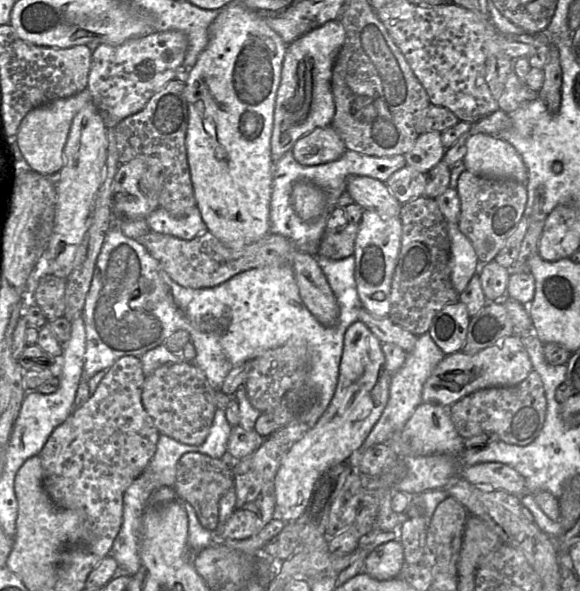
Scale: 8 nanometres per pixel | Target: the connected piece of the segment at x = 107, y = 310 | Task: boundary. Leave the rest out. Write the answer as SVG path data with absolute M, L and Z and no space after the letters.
M112 226L108 232L106 233L106 236L105 236L105 239L104 239L104 242L102 244L102 247L101 247L101 250L98 254L98 257L97 257L97 260L96 260L96 263L95 263L95 269L94 269L94 272L93 272L93 277L92 277L92 280L91 280L91 284L90 284L90 288L89 288L89 291L86 295L86 299L85 299L85 305L84 305L84 309L83 309L83 319L84 319L84 326L85 326L85 332L86 332L86 350L85 350L85 356L84 356L84 366L83 366L83 378L86 379L86 381L88 381L91 377L93 377L97 372L101 371L101 370L108 370L119 358L123 357L123 356L128 356L128 355L131 355L131 356L137 356L140 358L141 360L141 363L142 363L142 369L143 369L143 374L145 377L151 375L157 368L159 368L160 366L164 365L164 364L167 364L167 363L181 363L181 362L186 362L184 357L183 357L183 353L173 353L171 351L169 351L167 349L167 347L163 344L164 341L166 340L166 338L168 338L172 333L174 333L175 331L177 330L185 330L187 331L189 334L190 334L190 337L191 337L191 343L193 344L193 346L195 347L195 350L196 350L196 356L195 356L195 359L193 362L187 362L187 363L193 363L195 366L197 366L206 376L206 378L208 379L210 385L214 388L214 389L220 389L222 384L223 384L223 381L226 377L226 375L229 373L229 371L231 369L233 369L234 367L240 365L241 363L245 363L245 362L250 362L251 360L253 360L254 358L256 357L259 357L261 355L263 355L265 352L269 351L269 350L272 350L272 349L275 349L277 347L280 347L282 346L283 344L285 344L288 340L290 340L291 338L297 338L297 339L301 339L303 340L307 347L308 347L308 350L310 352L310 355L311 355L311 359L312 359L312 363L311 363L311 369L310 369L310 372L308 374L308 377L306 380L311 380L311 383L313 384L313 386L316 386L316 389L318 390L318 394L319 394L319 400L317 402L317 407L316 407L316 411L314 413L312 413L312 415L310 416L310 418L308 419L307 421L307 424L309 426L309 429L312 428L316 422L318 421L318 419L321 417L321 415L325 412L325 410L327 409L334 393L335 393L335 390L336 390L336 387L337 387L337 382L338 382L338 376L339 376L339 366L340 366L340 361L341 361L341 357L342 357L342 352L343 352L343 341L344 341L344 335L345 335L345 332L347 330L347 328L354 322L358 321L358 315L359 315L359 311L362 307L361 305L361 302L360 302L360 299L359 299L359 296L358 296L358 293L357 293L357 289L356 289L356 282L355 282L355 278L354 278L354 269L355 269L355 257L353 255L351 256L348 256L346 258L343 258L343 259L340 259L340 260L332 260L332 259L329 259L329 258L326 258L326 257L316 257L317 259L317 262L318 262L318 265L319 267L321 268L323 274L325 275L326 277L326 280L336 298L336 301L338 303L338 306L339 306L339 318L338 318L338 323L333 326L333 327L325 327L323 326L322 324L320 324L316 319L315 317L311 314L311 312L308 310L308 308L305 306L305 304L303 303L300 295L299 295L299 289L295 283L295 278L294 278L294 273L293 273L293 269L292 269L292 266L291 266L291 263L284 263L284 264L278 264L278 265L270 265L270 266L264 266L264 267L258 267L258 268L252 268L252 269L248 269L248 270L245 270L245 271L242 271L236 275L234 275L233 277L231 277L230 279L228 279L227 281L217 285L217 286L213 286L213 287L209 287L209 288L190 288L190 287L184 287L184 286L181 286L179 285L177 282L175 282L169 275L168 273L163 269L162 265L159 263L158 260L156 260L148 251L147 249L138 241L138 240L135 240L135 239L132 239L132 238L129 238L127 236L125 236L123 234L123 232L116 226Z

